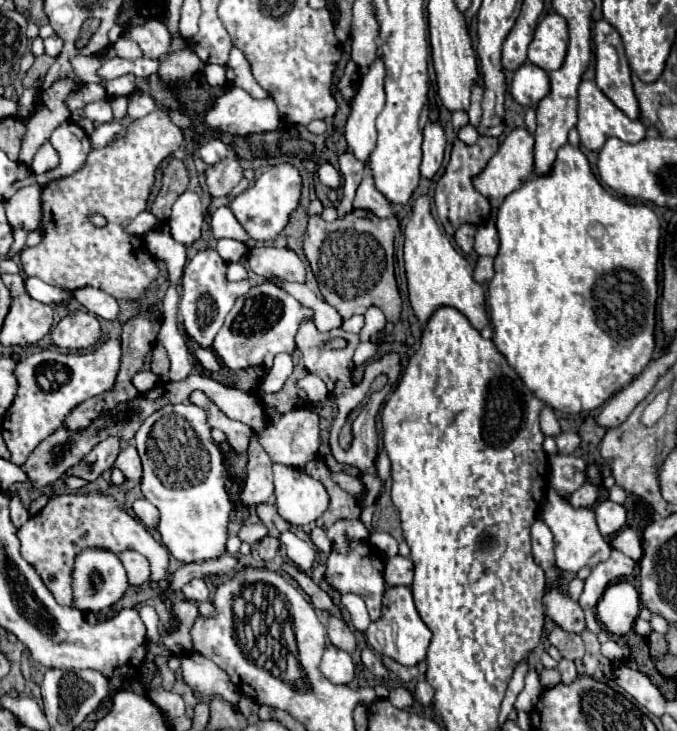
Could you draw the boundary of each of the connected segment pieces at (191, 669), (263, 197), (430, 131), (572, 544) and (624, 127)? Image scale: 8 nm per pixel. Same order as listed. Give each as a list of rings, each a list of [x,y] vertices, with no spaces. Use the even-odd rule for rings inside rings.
[[[192,652],[182,656],[180,662],[182,662],[184,682],[190,686],[196,698],[222,696],[224,700],[238,704],[240,692],[236,690],[228,674],[220,670],[216,664],[212,664],[212,660],[200,656],[198,652]]]
[[[280,164],[266,170],[262,176],[254,180],[254,184],[250,184],[240,196],[236,196],[230,202],[230,210],[240,220],[240,224],[246,228],[254,242],[270,242],[282,232],[290,212],[298,206],[300,190],[302,190],[300,172],[292,164]]]
[[[428,122],[424,128],[422,166],[420,166],[420,174],[424,178],[432,178],[440,170],[444,148],[446,148],[446,138],[444,138],[442,126],[436,122]]]
[[[548,486],[544,502],[542,502],[540,512],[538,512],[538,518],[554,534],[554,542],[556,542],[556,566],[560,570],[576,574],[584,566],[592,568],[592,566],[608,560],[612,548],[610,548],[608,540],[600,534],[598,524],[596,524],[596,516],[594,516],[594,512],[590,508],[574,508],[568,498],[560,496],[552,486]]]
[[[584,80],[578,86],[578,126],[576,128],[580,134],[580,142],[594,152],[598,152],[604,146],[606,138],[610,136],[620,138],[622,142],[640,142],[646,136],[646,126],[640,120],[630,120],[620,108],[616,108],[602,94],[602,90],[594,82],[588,82],[588,80]]]

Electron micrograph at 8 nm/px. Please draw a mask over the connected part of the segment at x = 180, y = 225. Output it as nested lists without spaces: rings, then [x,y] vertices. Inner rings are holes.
[[[186,190],[172,206],[172,216],[168,220],[170,234],[176,242],[184,242],[186,246],[190,246],[200,238],[202,226],[204,226],[202,202],[198,194]]]

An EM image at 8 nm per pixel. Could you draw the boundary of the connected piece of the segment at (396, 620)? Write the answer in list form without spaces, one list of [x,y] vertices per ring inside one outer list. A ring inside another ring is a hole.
[[[406,586],[388,588],[386,594],[384,594],[380,620],[372,622],[370,628],[366,630],[368,646],[374,652],[388,656],[388,658],[396,660],[402,666],[418,666],[420,662],[426,660],[426,650],[428,650],[428,644],[430,644],[430,638],[432,638],[432,632],[422,622],[418,610],[414,606],[410,588],[406,588]]]

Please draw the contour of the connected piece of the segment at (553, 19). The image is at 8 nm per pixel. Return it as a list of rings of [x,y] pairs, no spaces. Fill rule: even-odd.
[[[550,12],[542,18],[542,22],[536,28],[534,40],[528,46],[528,60],[546,72],[552,72],[562,66],[566,48],[568,48],[566,20],[560,14]]]

